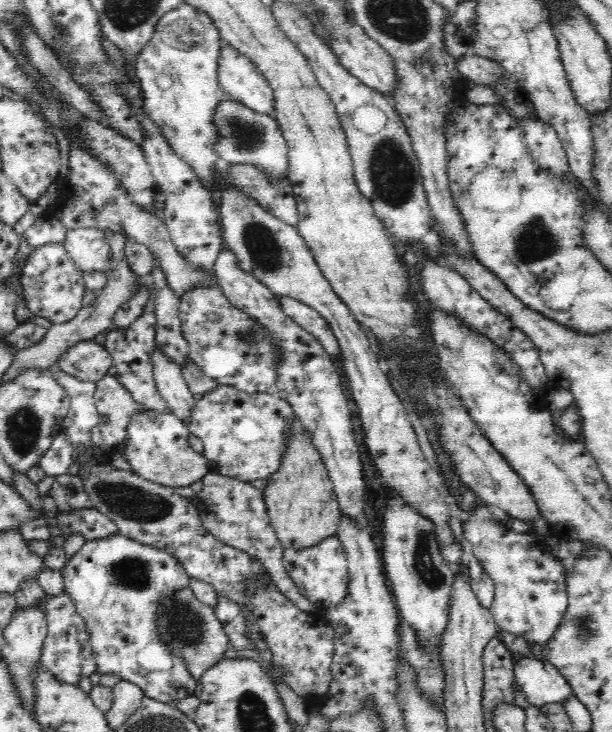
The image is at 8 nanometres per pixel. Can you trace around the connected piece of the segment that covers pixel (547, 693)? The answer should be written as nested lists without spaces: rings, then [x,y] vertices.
[[[524,657],[515,662],[513,673],[515,674],[516,686],[524,691],[526,699],[532,706],[541,707],[550,703],[563,704],[570,696],[574,696],[572,687],[566,681],[566,678],[548,660]]]

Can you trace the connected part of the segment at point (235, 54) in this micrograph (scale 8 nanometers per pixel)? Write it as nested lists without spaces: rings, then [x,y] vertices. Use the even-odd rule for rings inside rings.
[[[223,43],[218,58],[218,66],[218,79],[222,91],[227,92],[234,101],[240,102],[256,113],[274,115],[275,99],[273,89],[264,77],[264,73],[251,62],[248,55],[237,51],[230,44]]]

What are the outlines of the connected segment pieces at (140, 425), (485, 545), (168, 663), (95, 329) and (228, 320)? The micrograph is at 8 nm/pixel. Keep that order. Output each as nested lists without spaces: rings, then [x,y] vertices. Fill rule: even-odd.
[[[142,411],[132,416],[128,424],[128,440],[121,452],[138,476],[166,487],[186,487],[202,480],[211,471],[203,453],[190,447],[190,435],[182,419],[172,412]]]
[[[486,504],[473,509],[473,515],[464,522],[463,538],[469,542],[475,556],[483,564],[484,571],[494,582],[495,597],[490,610],[499,631],[545,645],[559,630],[568,610],[564,564],[551,552],[544,550],[533,532],[520,533],[516,540],[506,540],[509,526],[501,524],[490,514]],[[500,546],[502,558],[498,554]]]
[[[119,533],[103,539],[86,541],[83,544],[83,548],[72,558],[70,558],[64,566],[63,570],[63,584],[65,591],[69,593],[69,596],[76,605],[77,612],[84,618],[88,633],[90,633],[90,643],[92,643],[92,650],[94,650],[94,658],[97,664],[98,672],[101,674],[118,674],[124,681],[136,684],[144,692],[145,697],[152,700],[159,700],[166,704],[175,705],[176,700],[184,700],[188,696],[193,696],[196,692],[196,682],[191,672],[186,666],[185,659],[172,654],[171,648],[166,644],[158,634],[158,610],[159,600],[164,596],[172,596],[176,590],[182,590],[182,588],[188,588],[190,586],[191,577],[188,572],[184,571],[184,567],[180,565],[180,562],[176,561],[172,554],[168,554],[165,551],[154,549],[147,544],[140,544],[140,541],[132,540],[127,536],[120,535]]]
[[[106,230],[105,233],[106,240],[111,248],[111,260],[114,266],[105,272],[107,283],[102,289],[95,291],[96,298],[93,304],[82,307],[70,322],[52,325],[47,330],[43,339],[35,346],[18,351],[15,354],[12,366],[5,372],[2,383],[14,380],[14,377],[17,377],[18,373],[26,367],[48,369],[51,364],[58,362],[64,352],[68,352],[70,348],[78,344],[81,340],[94,341],[95,337],[98,336],[100,332],[104,332],[109,324],[113,322],[114,315],[118,312],[120,306],[138,294],[140,285],[138,285],[136,275],[130,268],[126,255],[124,255],[124,244],[127,238],[121,232]]]
[[[217,280],[216,284],[201,285],[188,290],[182,296],[179,305],[181,329],[189,345],[188,358],[192,359],[206,376],[217,380],[220,385],[230,385],[247,393],[261,392],[280,395],[276,382],[281,356],[276,345],[271,341],[271,332],[268,332],[256,318],[252,318],[239,308],[232,306],[217,284]]]

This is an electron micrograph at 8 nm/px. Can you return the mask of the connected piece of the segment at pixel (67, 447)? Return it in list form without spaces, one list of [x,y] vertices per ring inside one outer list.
[[[62,432],[52,441],[51,447],[40,458],[39,466],[48,476],[60,476],[68,472],[74,462],[75,450],[72,441]]]

